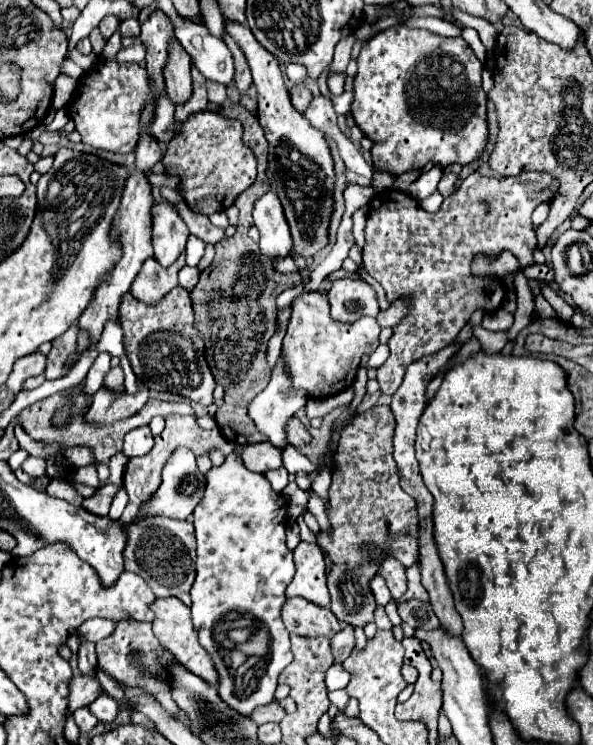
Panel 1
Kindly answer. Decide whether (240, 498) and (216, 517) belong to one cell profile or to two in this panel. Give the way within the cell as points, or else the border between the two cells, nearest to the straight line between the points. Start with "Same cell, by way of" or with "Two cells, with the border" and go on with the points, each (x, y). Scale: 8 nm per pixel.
Same cell, by way of (227, 507)

